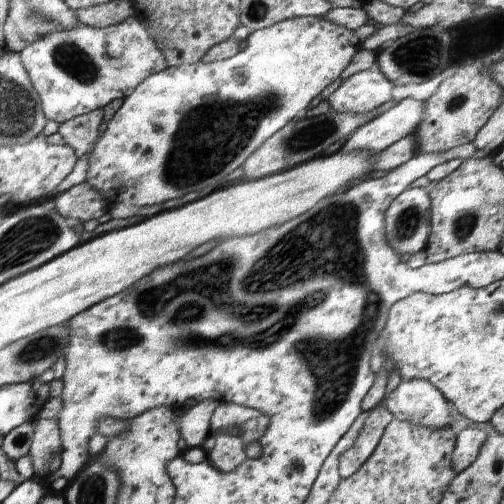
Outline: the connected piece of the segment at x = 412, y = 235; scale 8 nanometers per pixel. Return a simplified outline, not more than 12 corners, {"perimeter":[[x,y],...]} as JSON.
{"perimeter":[[430,189],[403,191],[385,211],[400,254],[426,249]]}

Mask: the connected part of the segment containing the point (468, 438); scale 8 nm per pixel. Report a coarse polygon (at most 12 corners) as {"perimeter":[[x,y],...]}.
{"perimeter":[[482,430],[457,432],[451,460],[457,474],[476,461]]}

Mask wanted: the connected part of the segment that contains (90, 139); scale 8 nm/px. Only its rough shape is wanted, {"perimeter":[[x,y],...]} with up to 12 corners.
{"perimeter":[[103,110],[60,124],[58,133],[77,158],[92,153]]}

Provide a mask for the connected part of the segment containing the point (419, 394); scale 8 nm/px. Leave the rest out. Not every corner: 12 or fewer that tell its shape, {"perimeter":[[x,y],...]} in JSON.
{"perimeter":[[402,380],[385,399],[394,419],[451,426],[450,403],[428,380]]}

